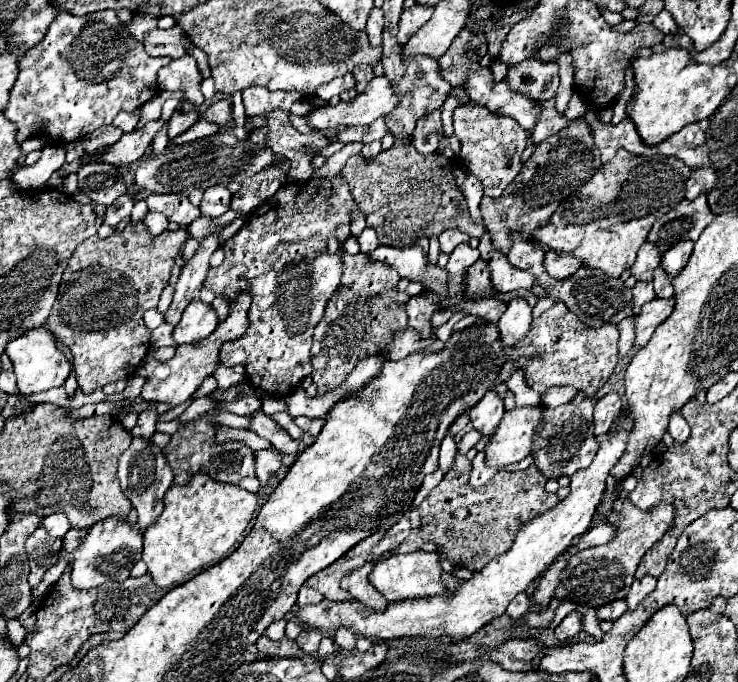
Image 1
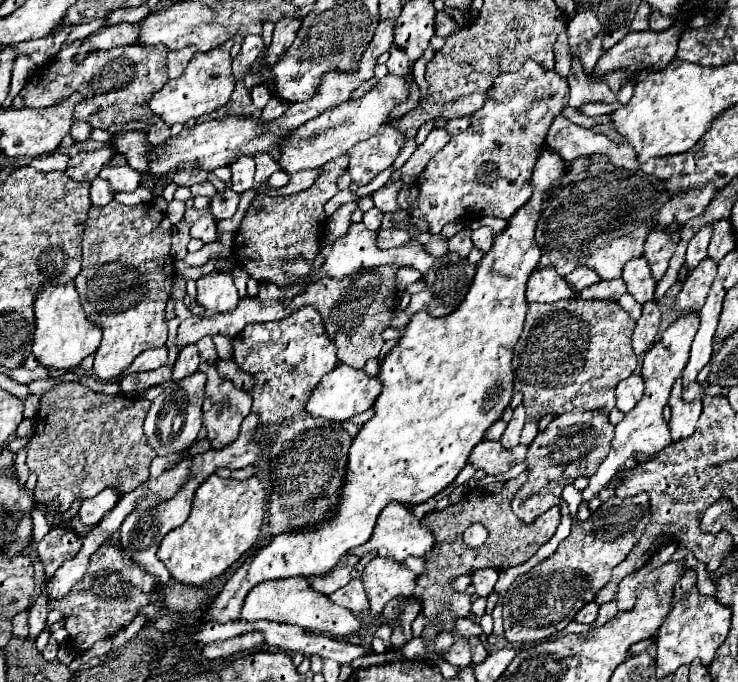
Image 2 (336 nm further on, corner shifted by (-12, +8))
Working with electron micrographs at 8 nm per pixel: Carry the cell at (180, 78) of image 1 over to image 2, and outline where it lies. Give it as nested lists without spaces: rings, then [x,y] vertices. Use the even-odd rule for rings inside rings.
[[[192,46],[168,52],[168,78],[180,76],[184,72],[188,60],[194,56],[194,52],[196,52],[196,48],[192,48]]]

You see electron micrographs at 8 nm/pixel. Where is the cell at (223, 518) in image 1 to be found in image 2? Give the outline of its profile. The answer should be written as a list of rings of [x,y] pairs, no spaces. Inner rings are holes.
[[[216,474],[208,476],[194,494],[188,520],[164,536],[158,548],[158,558],[180,584],[202,586],[210,582],[224,574],[224,570],[258,540],[266,516],[266,502],[266,490],[256,476],[244,482],[232,478],[224,480]]]

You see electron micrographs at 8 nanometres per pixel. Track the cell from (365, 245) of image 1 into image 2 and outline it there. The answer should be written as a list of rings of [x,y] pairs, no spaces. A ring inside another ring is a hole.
[[[372,208],[370,212],[366,212],[366,214],[364,214],[362,222],[366,224],[366,228],[368,228],[368,230],[378,232],[378,230],[380,230],[380,226],[382,226],[382,218],[384,218],[384,214],[382,214],[378,208]]]

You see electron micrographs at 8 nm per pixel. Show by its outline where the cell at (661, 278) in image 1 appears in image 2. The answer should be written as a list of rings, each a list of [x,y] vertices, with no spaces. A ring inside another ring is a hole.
[[[706,226],[706,228],[702,228],[692,240],[690,240],[690,244],[688,244],[688,250],[686,250],[686,256],[684,256],[684,268],[688,268],[688,274],[696,268],[696,264],[700,262],[700,260],[704,260],[706,258],[706,248],[708,248],[708,240],[710,240],[710,234],[712,230],[710,230],[710,226]]]

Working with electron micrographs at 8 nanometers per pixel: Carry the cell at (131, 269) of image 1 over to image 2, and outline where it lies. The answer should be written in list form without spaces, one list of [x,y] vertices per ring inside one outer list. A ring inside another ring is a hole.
[[[116,200],[106,206],[92,206],[82,234],[82,270],[74,278],[80,294],[82,308],[96,326],[102,328],[102,342],[94,354],[94,376],[104,382],[118,382],[122,372],[134,362],[134,358],[148,350],[164,346],[168,326],[164,320],[164,308],[174,284],[174,260],[170,254],[172,222],[164,212],[152,204],[124,206]]]

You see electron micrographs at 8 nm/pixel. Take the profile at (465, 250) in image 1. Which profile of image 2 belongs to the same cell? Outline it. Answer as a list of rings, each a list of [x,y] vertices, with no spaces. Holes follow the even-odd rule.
[[[476,228],[472,232],[472,242],[474,242],[474,248],[482,250],[482,252],[488,252],[492,248],[492,242],[494,242],[494,236],[492,236],[492,230],[490,228]]]

